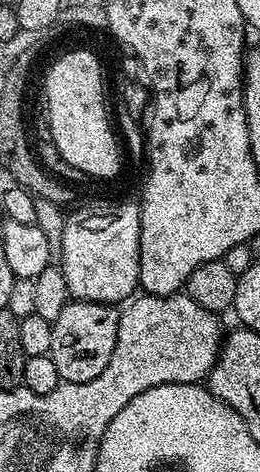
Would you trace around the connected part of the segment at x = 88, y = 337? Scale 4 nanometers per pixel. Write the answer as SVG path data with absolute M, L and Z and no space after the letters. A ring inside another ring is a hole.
M72 300L61 308L61 316L51 323L53 348L50 356L53 364L57 364L62 381L84 382L105 372L105 364L109 364L109 356L113 356L113 348L117 344L119 316L120 311L110 302Z

